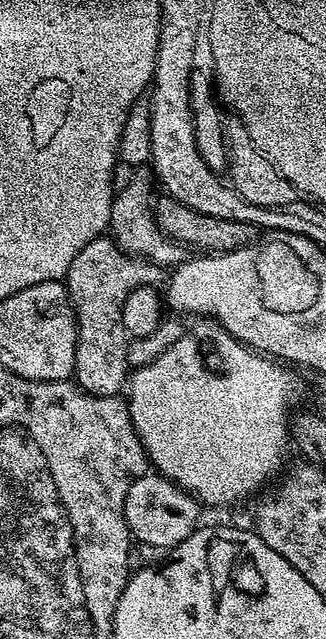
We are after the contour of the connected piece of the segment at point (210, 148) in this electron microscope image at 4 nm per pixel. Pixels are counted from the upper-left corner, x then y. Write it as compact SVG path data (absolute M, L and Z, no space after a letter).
M160 85L149 90L150 106L152 107L152 173L157 184L163 185L165 192L175 201L184 203L196 211L220 219L236 219L247 221L249 225L266 227L271 224L272 216L263 209L253 209L242 204L234 195L231 186L225 188L219 185L219 174L227 168L228 156L225 153L225 143L221 136L215 136L211 131L211 120L200 117L198 100L200 93L191 95L176 95L156 91L191 91L190 85Z

